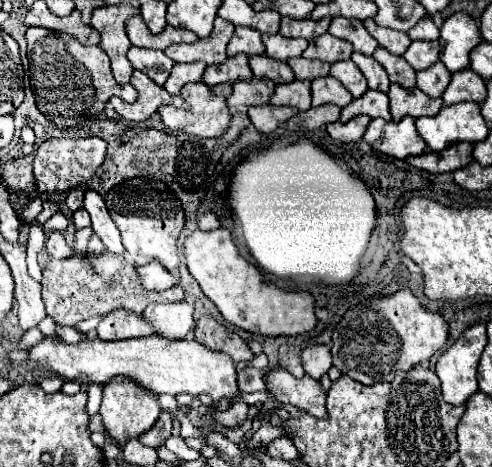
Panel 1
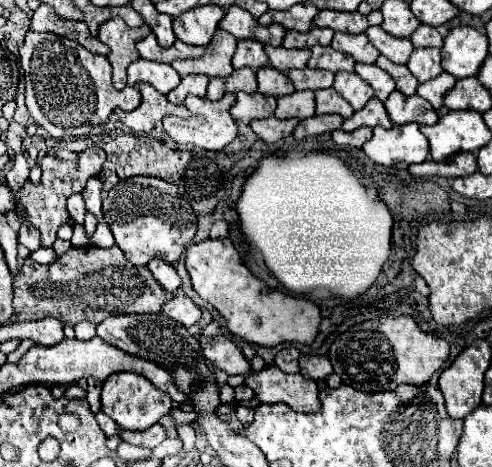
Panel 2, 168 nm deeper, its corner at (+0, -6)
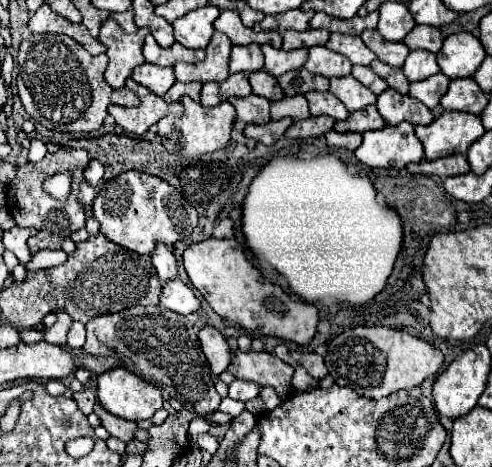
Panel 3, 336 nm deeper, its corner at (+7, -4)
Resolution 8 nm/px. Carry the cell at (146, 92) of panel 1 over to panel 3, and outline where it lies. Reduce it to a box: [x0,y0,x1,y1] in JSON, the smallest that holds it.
[109,86,183,134]

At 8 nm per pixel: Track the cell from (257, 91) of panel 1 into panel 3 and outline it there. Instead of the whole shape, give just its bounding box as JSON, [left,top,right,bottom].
[231,96,271,124]

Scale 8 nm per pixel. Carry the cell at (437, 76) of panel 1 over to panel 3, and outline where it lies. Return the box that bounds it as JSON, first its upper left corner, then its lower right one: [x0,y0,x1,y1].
[409,74,449,108]

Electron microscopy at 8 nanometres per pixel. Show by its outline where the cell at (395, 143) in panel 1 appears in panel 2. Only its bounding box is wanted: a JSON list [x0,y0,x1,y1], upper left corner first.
[362,124,428,168]

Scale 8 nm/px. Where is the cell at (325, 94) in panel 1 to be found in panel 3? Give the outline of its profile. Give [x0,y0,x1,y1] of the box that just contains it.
[305,92,349,120]

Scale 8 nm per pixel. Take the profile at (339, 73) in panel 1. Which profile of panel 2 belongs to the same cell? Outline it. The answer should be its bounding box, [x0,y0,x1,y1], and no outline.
[334,72,374,110]

